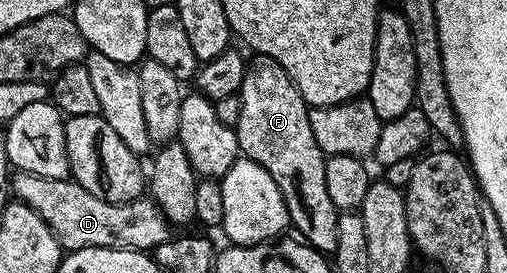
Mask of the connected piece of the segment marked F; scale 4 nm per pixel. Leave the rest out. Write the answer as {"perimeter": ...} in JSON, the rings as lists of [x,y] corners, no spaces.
{"perimeter":[[[256,54],[248,62],[243,83],[241,84],[240,98],[241,110],[239,111],[239,123],[237,124],[237,138],[241,148],[242,158],[259,163],[271,179],[275,179],[275,187],[285,200],[285,206],[289,212],[289,220],[292,228],[314,249],[326,255],[336,254],[337,251],[337,214],[338,210],[331,203],[327,195],[326,180],[324,178],[325,161],[327,155],[315,143],[315,135],[311,131],[311,119],[309,118],[310,106],[306,105],[303,95],[293,86],[291,75],[271,59],[271,55]]]}

